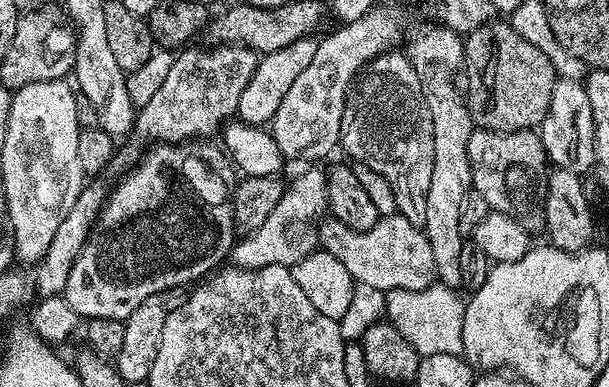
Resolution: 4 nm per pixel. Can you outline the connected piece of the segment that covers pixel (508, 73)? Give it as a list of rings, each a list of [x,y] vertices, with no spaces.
[[[504,30],[504,34],[500,34],[500,62],[496,62],[496,86],[492,86],[492,94],[496,94],[496,114],[492,114],[496,122],[492,122],[492,126],[504,126],[504,132],[518,132],[516,126],[523,126],[525,130],[536,130],[550,108],[557,79],[554,64],[550,64],[549,58],[543,52],[534,48],[530,40],[518,36],[518,32],[508,34],[508,30]]]

